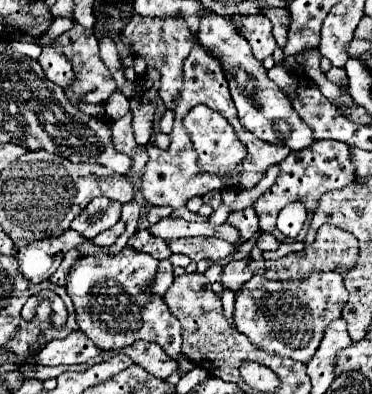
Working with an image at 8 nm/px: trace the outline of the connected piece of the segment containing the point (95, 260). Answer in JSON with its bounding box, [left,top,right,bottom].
[66,240,182,358]

